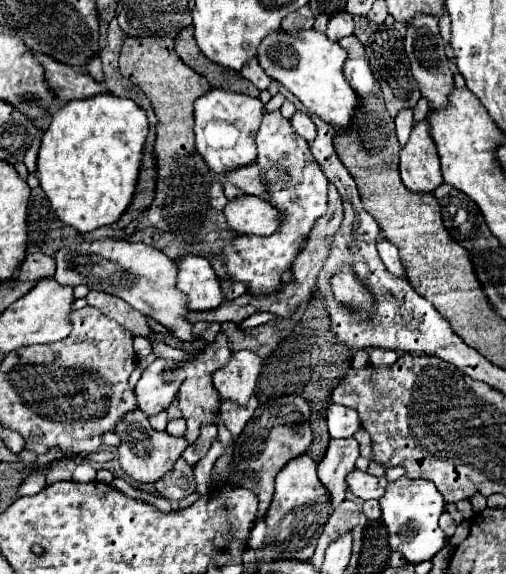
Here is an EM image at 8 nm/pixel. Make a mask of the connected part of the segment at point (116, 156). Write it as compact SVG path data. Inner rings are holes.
M113 94L69 102L55 112L37 160L37 178L53 212L79 232L117 222L133 200L147 132L145 110Z

